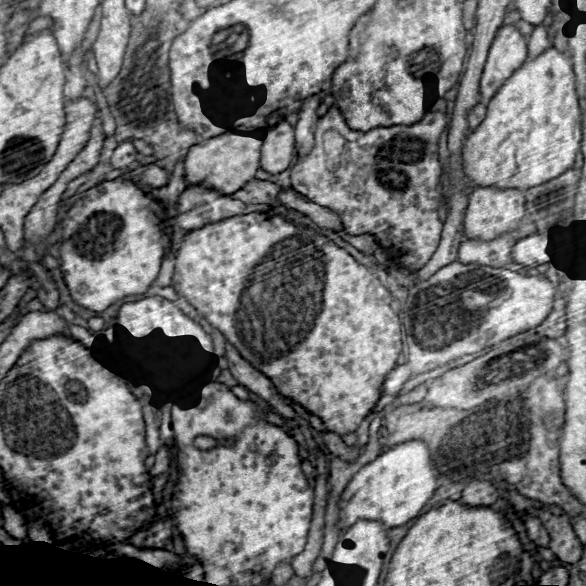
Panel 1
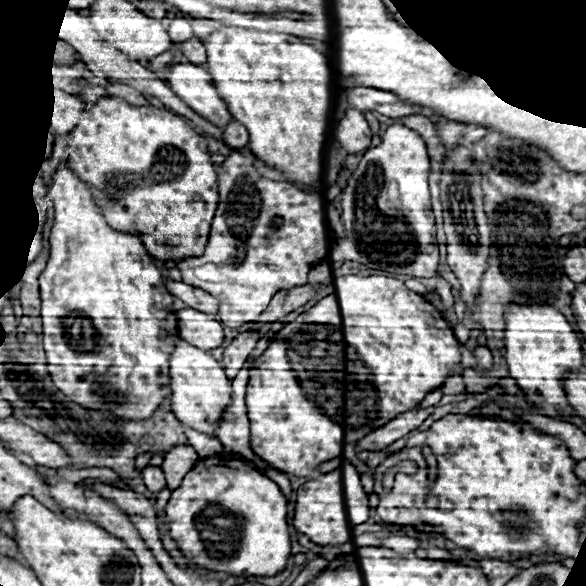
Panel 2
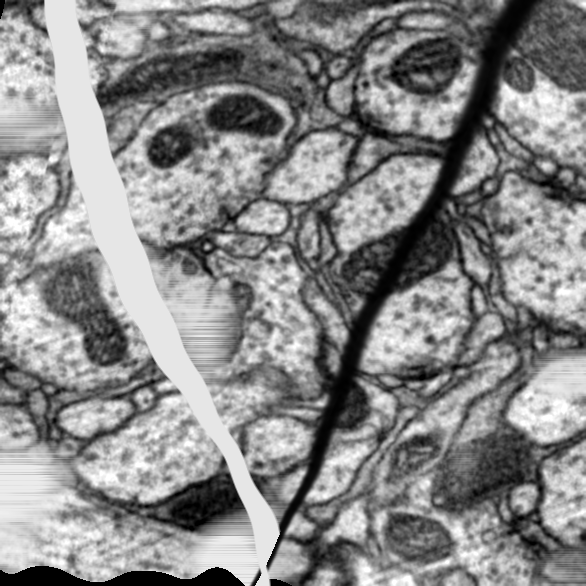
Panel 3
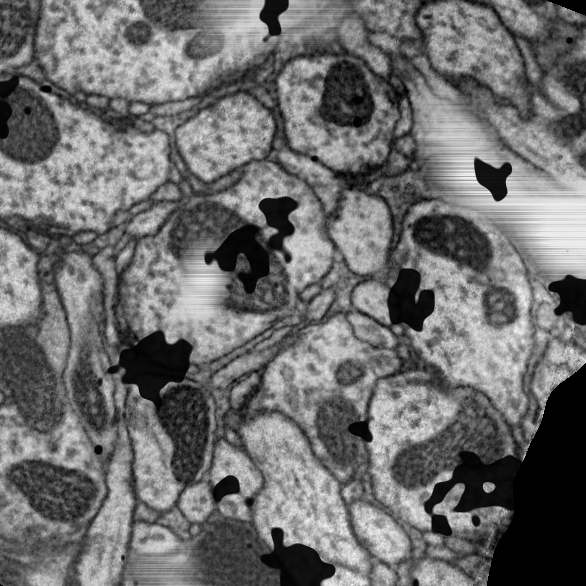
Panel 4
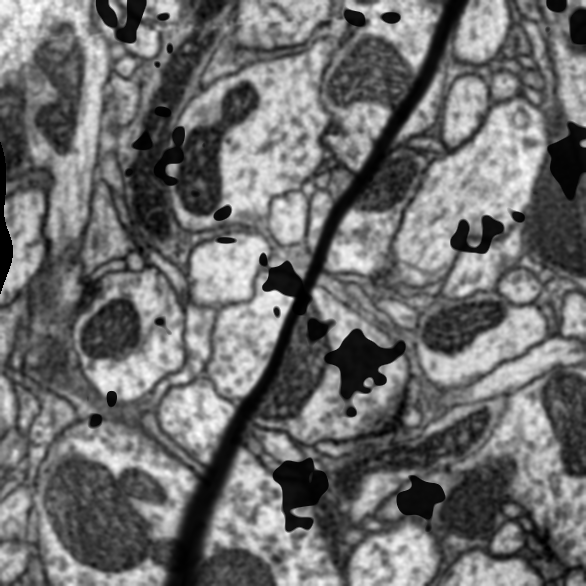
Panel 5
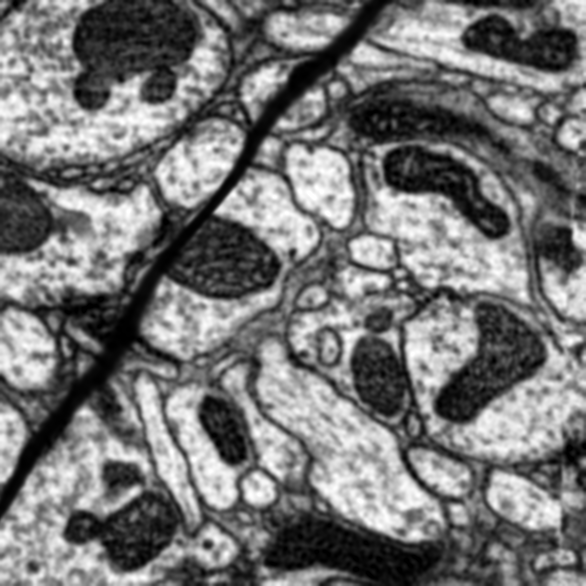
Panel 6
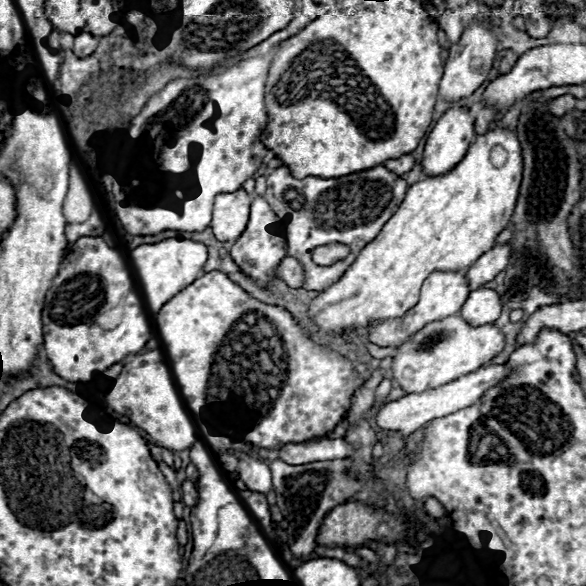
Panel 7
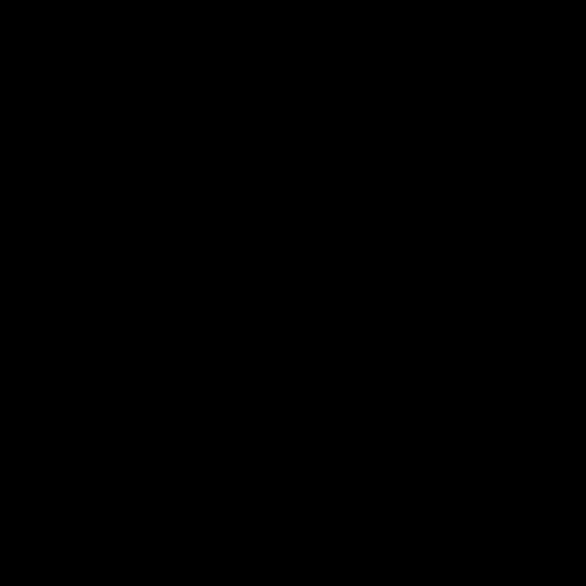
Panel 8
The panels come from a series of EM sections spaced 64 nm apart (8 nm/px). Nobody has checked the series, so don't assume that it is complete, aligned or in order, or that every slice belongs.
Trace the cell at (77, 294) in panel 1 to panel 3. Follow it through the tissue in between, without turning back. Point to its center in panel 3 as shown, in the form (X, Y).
(421, 84)

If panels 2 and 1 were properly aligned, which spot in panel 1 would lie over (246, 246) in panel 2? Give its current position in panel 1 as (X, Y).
(370, 166)

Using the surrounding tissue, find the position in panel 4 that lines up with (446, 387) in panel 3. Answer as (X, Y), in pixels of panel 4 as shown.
(101, 338)

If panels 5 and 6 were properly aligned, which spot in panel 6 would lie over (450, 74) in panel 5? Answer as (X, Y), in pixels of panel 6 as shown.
(482, 466)

